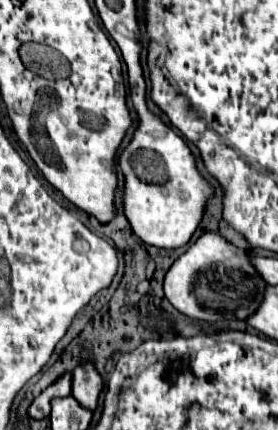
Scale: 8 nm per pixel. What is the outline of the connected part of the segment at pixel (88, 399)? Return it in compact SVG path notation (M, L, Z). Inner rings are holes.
M92 361L78 365L72 373L72 395L82 401L88 409L96 409L98 395L102 391L102 377L98 375Z

